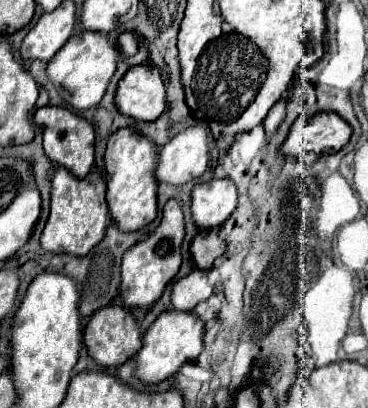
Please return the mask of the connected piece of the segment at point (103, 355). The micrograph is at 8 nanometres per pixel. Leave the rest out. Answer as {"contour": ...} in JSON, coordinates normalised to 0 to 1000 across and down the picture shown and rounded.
{"contour":[[[280,752],[269,762],[253,767],[253,777],[242,782],[231,816],[226,816],[226,841],[236,850],[236,865],[247,870],[247,880],[258,890],[269,890],[274,900],[323,900],[334,895],[345,880],[356,880],[378,855],[383,855],[383,811],[378,797],[367,787],[367,777],[334,757],[334,752]]]}

